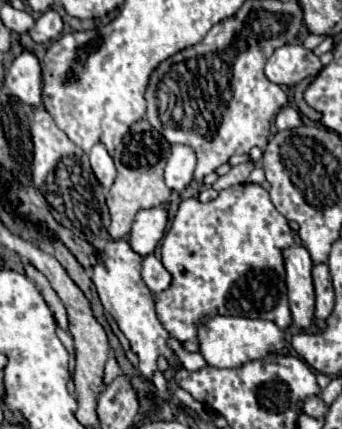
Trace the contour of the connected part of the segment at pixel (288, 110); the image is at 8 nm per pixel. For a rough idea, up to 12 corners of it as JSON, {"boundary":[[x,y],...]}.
{"boundary":[[293,106],[279,110],[279,130],[301,126],[301,114]]}

